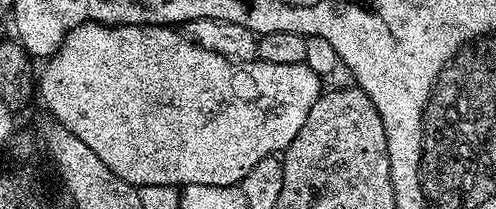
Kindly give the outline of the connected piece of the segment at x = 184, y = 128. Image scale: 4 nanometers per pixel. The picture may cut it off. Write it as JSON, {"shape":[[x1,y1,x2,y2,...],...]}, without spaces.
{"shape":[[83,24,66,34,59,50,47,57,45,64,48,65,44,73,38,76,38,96,56,115,53,116,55,123,65,124,74,135,82,138,82,142,86,142,86,146,90,146,90,150,94,150,94,154,98,154,98,158,102,158,102,162,106,162,106,166,110,166,110,170,114,170,114,174,118,174,118,178,135,184,137,189,142,186,183,186,192,183,222,187,239,185,258,162,267,156,283,153,290,142,294,142,298,130,302,130,302,122,306,122,306,114,310,114,314,102,318,102,322,95,322,78,308,64,275,64,259,58,234,62,222,54,206,50,201,44,192,43,175,27,166,24]]}

